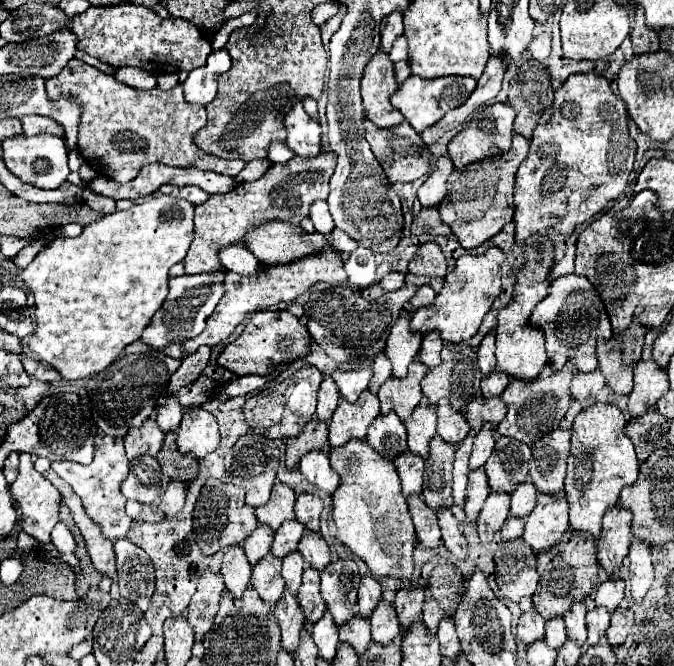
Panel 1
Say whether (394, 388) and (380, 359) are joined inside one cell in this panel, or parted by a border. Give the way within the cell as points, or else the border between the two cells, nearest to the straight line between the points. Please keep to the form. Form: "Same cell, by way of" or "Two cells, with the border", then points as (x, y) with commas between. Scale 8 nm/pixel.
Two cells, with the border (378, 394), (379, 388), (392, 376)

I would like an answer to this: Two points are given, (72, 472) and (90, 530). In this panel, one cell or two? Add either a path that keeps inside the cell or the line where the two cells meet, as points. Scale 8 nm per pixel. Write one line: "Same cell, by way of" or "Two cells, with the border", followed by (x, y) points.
Two cells, with the border (51, 468), (72, 486), (76, 495), (82, 500), (86, 513), (96, 523), (100, 524), (102, 533), (110, 539)

